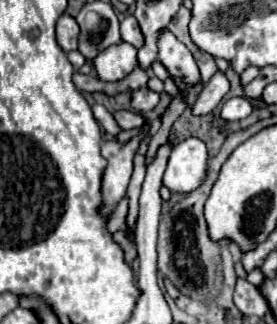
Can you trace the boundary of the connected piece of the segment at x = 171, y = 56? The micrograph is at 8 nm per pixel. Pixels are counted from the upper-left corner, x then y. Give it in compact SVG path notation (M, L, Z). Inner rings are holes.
M164 30L164 34L160 34L158 60L172 76L180 76L186 84L200 82L200 72L190 50L170 30Z

